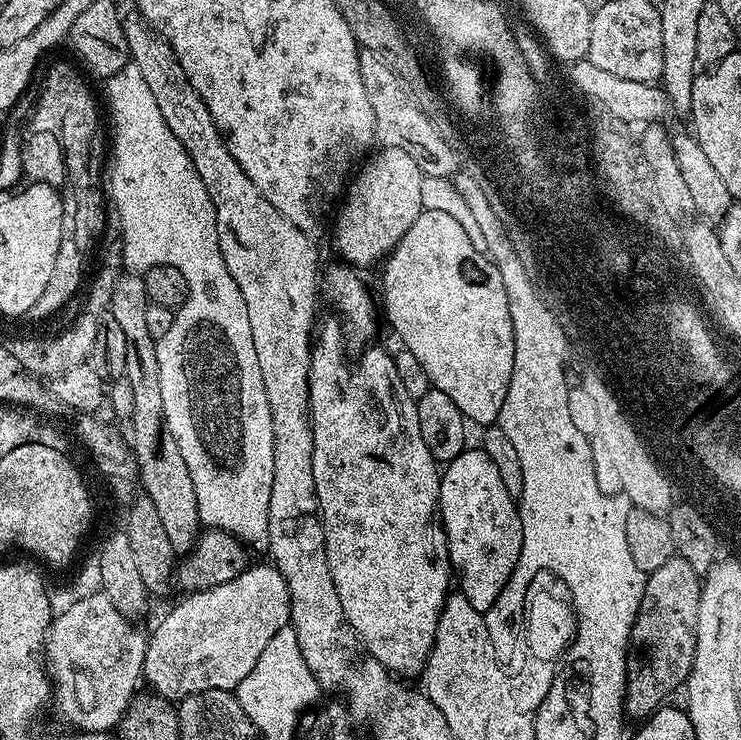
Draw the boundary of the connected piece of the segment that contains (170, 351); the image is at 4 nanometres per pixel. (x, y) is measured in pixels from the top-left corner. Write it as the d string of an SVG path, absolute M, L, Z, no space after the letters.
M127 63L116 74L109 77L103 85L104 96L108 99L108 112L112 115L112 136L110 132L110 158L112 154L112 165L110 163L106 168L106 192L110 200L118 208L118 218L121 219L121 235L123 248L123 267L132 272L136 268L146 268L148 264L152 264L152 260L168 260L169 264L180 264L180 268L184 268L184 273L187 274L188 280L192 283L192 300L188 300L188 308L184 308L184 312L180 312L179 318L174 318L168 325L168 329L164 333L159 333L156 341L156 357L158 358L158 381L162 390L162 410L164 411L164 426L167 428L167 433L172 436L174 442L177 443L178 450L181 451L182 459L186 462L186 468L189 471L190 479L194 484L194 493L197 498L197 512L200 515L200 524L208 528L218 528L221 532L229 532L231 536L243 542L245 545L253 546L265 539L268 534L268 511L270 510L270 490L274 486L274 426L270 422L270 402L266 402L266 386L262 386L262 370L258 370L258 354L254 354L254 338L250 338L250 314L246 314L246 302L242 302L242 290L238 290L238 282L234 282L234 278L230 278L230 270L226 270L226 262L222 258L222 250L218 246L218 230L216 229L216 215L214 214L214 206L210 202L210 194L206 194L206 186L202 186L202 178L198 178L198 170L194 170L194 162L190 162L190 158L186 154L186 150L182 146L182 142L178 142L178 138L174 138L174 134L166 122L162 118L162 110L158 110L158 102L154 102L154 94L150 94L150 86L146 86L146 81L142 79L142 74L138 70L138 66L134 63Z

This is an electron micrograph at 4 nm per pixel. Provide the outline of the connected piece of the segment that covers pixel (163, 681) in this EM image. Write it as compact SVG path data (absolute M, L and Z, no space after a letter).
M253 563L239 572L230 582L222 582L213 588L201 592L187 593L160 621L156 629L148 636L148 649L144 655L143 679L153 693L166 700L179 702L190 694L198 694L202 690L227 688L234 690L254 670L258 658L267 652L270 638L278 634L278 630L289 627L290 594L282 574L271 563Z

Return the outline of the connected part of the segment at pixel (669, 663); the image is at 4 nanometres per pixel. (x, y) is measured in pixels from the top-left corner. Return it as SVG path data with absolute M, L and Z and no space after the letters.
M674 554L658 570L647 573L640 609L632 623L628 649L628 685L624 711L629 717L647 718L665 703L671 692L685 687L694 662L696 623L702 576L686 558Z

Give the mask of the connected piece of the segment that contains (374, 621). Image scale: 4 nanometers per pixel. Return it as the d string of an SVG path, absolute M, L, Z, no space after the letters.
M331 318L324 325L319 325L314 336L312 346L312 365L308 375L308 417L312 423L312 473L314 474L314 490L316 491L316 507L320 513L320 525L324 528L324 550L326 562L330 570L330 578L334 580L334 590L338 590L338 602L342 602L342 610L354 630L354 634L360 639L364 651L396 678L404 676L419 677L423 673L424 665L428 663L428 655L432 649L432 639L438 626L440 611L444 605L444 599L450 595L448 588L448 576L450 580L450 565L447 551L436 545L438 540L438 528L434 523L434 517L438 512L440 502L440 474L437 460L426 450L426 442L422 442L422 430L418 430L418 410L416 401L410 394L406 394L406 386L402 386L402 378L398 375L396 357L391 351L384 348L363 349L357 364L348 364L344 357L344 344L346 345L346 333L341 321Z

